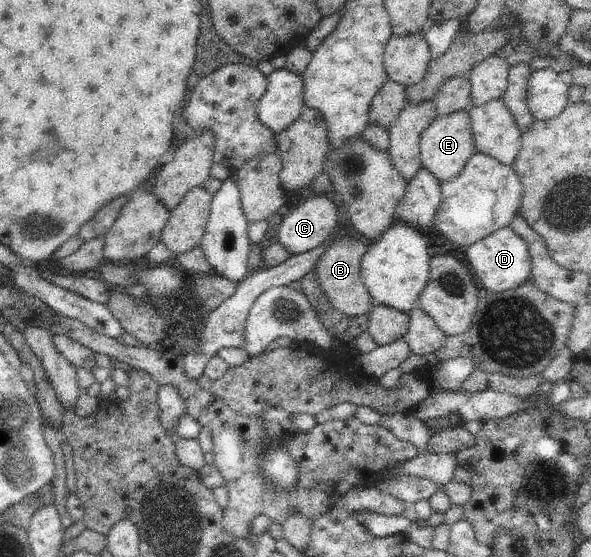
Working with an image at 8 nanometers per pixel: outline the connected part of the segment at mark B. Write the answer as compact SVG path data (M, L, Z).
M351 237L338 238L326 249L313 271L318 273L318 283L321 284L321 289L330 299L330 302L340 312L347 315L355 317L368 316L376 305L361 277L361 262L371 246L372 242L370 241L363 242L360 239Z

